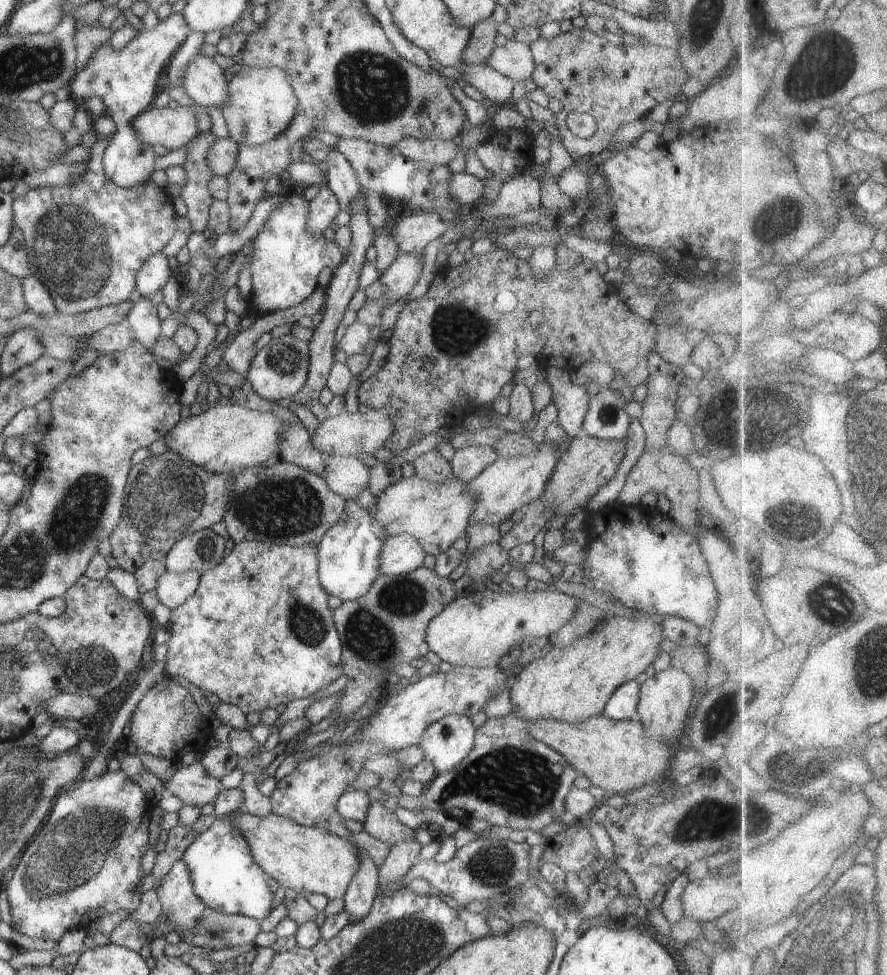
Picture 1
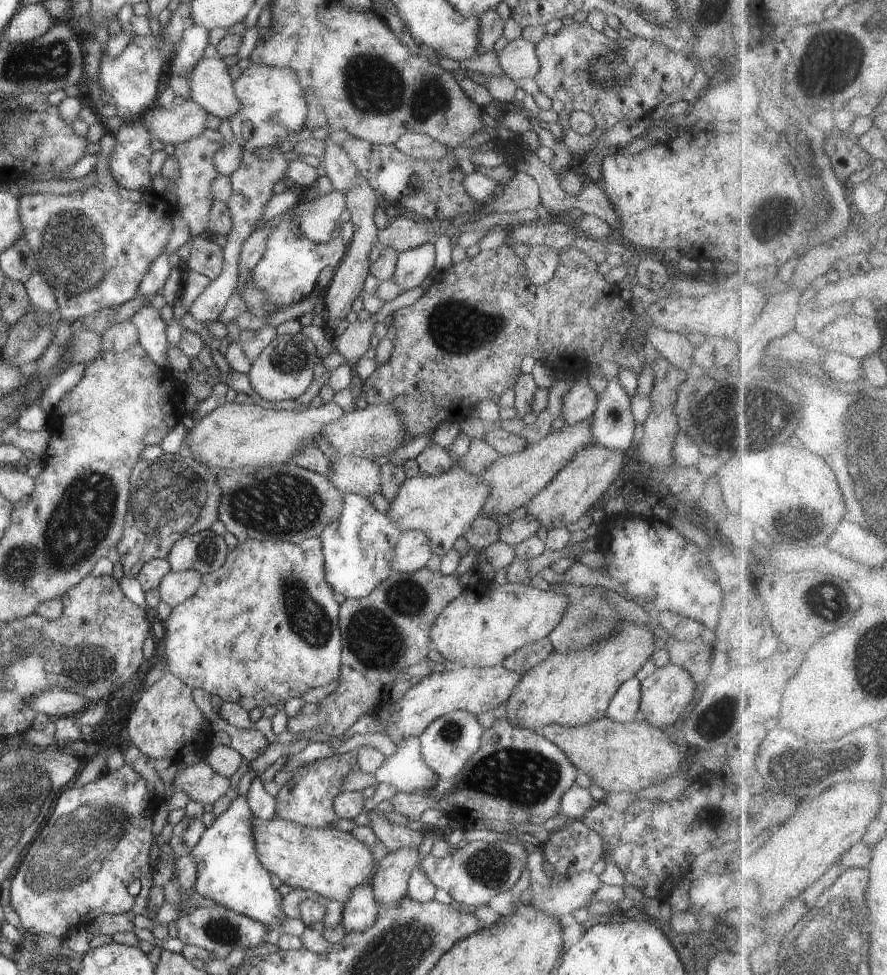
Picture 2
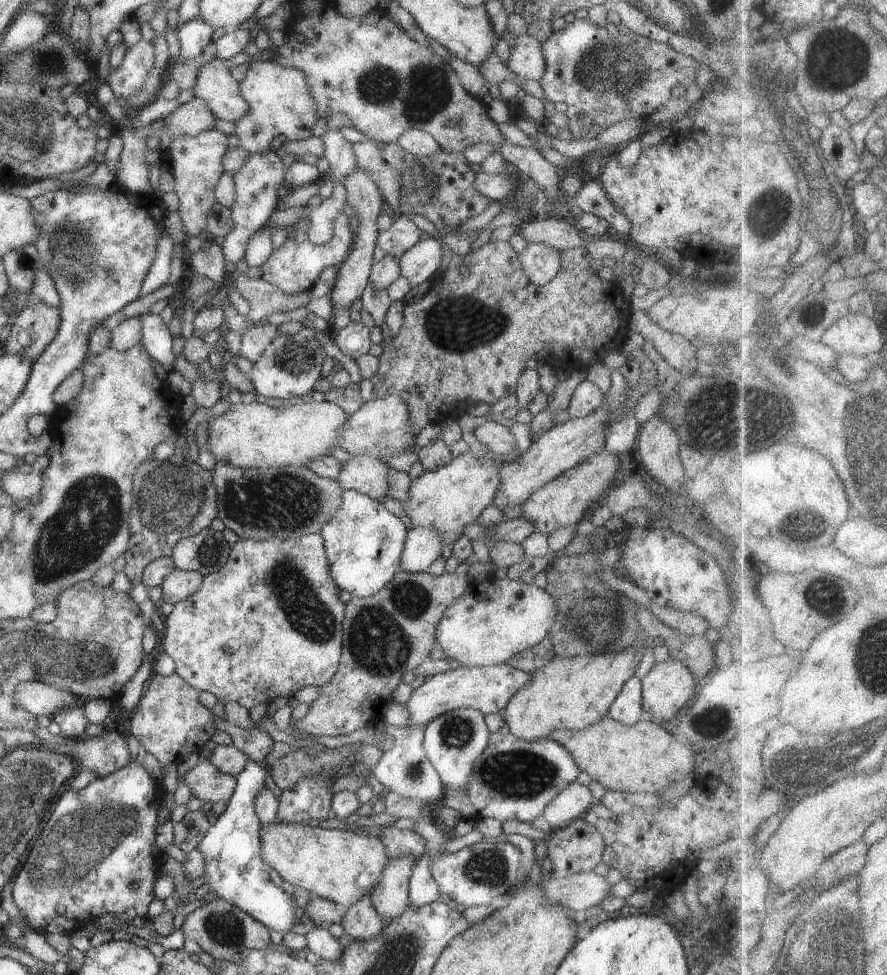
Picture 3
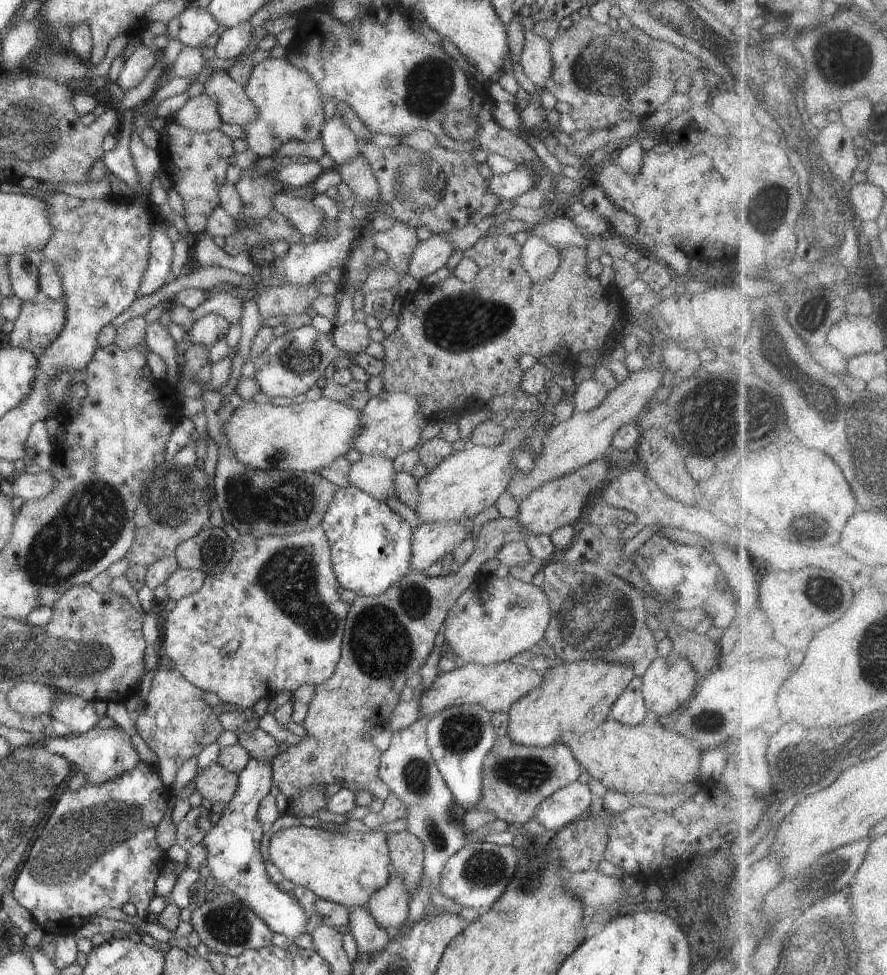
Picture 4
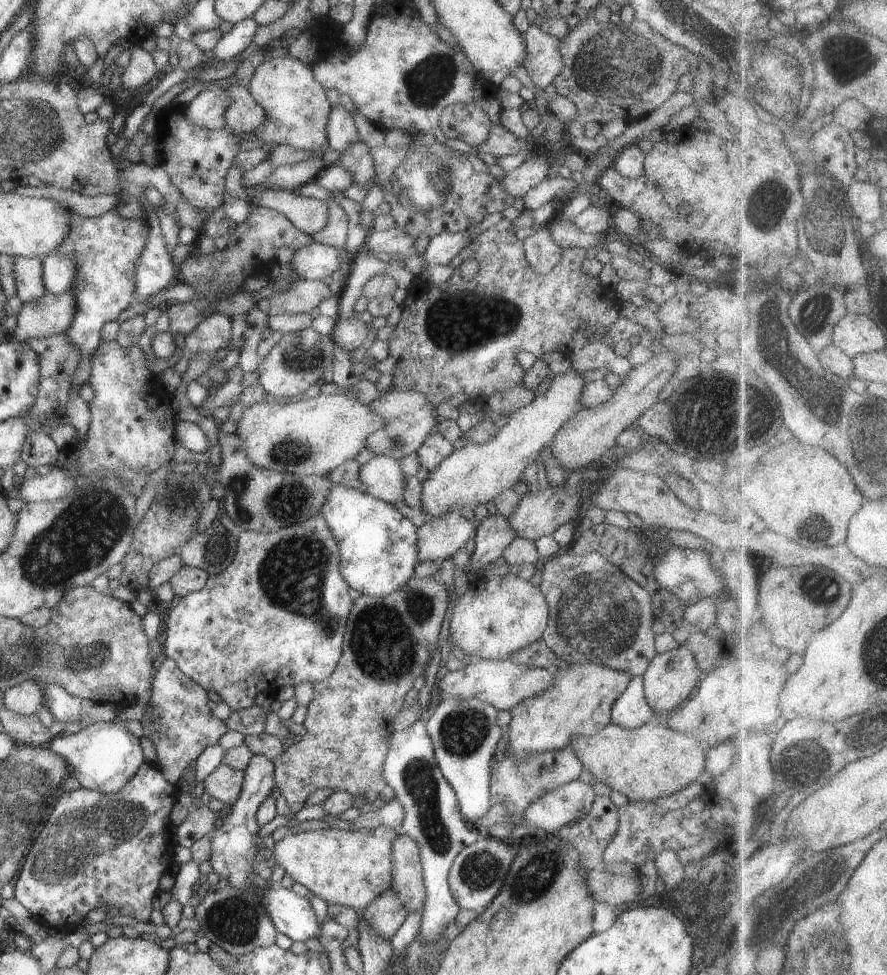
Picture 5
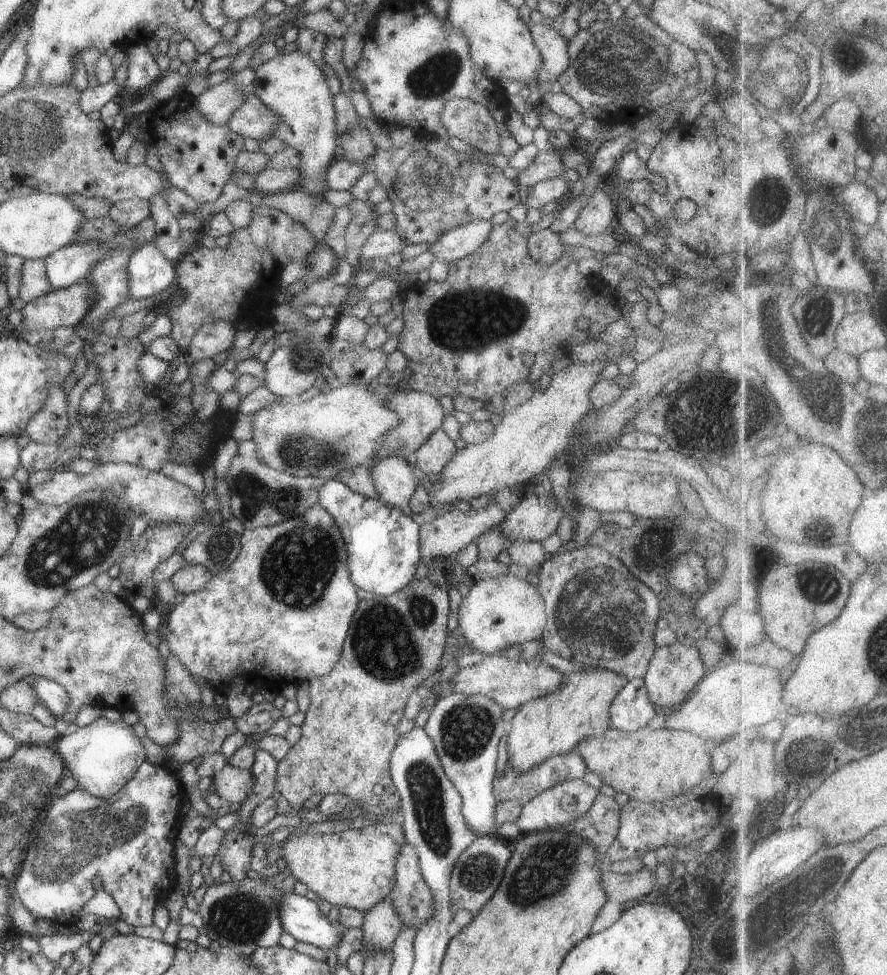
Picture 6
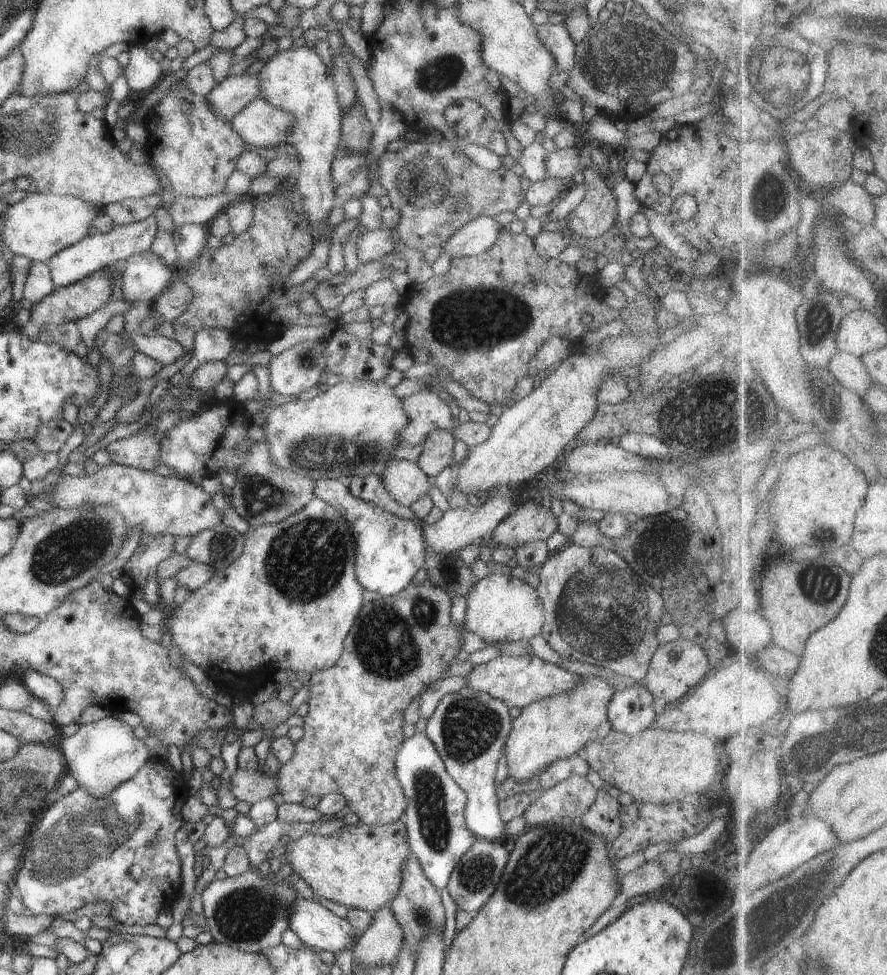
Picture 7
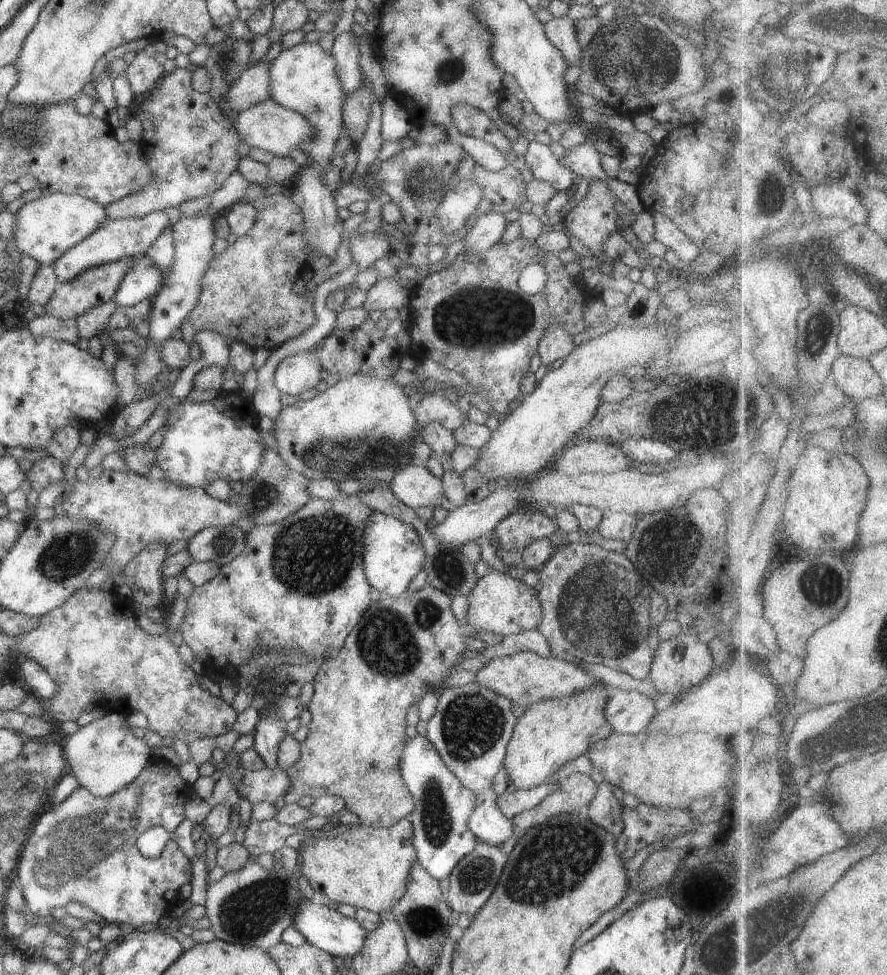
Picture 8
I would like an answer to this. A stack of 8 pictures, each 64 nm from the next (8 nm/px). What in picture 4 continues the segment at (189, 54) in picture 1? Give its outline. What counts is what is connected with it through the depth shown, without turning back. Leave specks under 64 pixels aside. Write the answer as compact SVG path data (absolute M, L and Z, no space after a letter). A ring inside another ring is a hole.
M208 6L202 8L187 8L178 16L180 26L178 39L182 45L190 48L204 46L206 38L217 31L220 24L208 12Z

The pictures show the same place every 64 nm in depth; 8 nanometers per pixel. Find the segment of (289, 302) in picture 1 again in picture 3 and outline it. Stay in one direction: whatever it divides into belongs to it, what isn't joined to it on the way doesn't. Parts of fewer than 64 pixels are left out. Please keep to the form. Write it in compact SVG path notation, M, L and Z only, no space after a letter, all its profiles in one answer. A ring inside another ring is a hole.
M340 212L334 218L333 232L334 235L327 244L310 242L304 236L298 239L287 238L281 248L273 250L268 262L262 264L262 268L260 268L262 275L259 278L262 278L268 284L272 284L272 286L276 286L276 288L280 288L282 292L286 292L290 296L304 292L304 290L312 290L323 270L329 266L337 269L350 253L354 236L352 236L350 230L350 218L344 212Z

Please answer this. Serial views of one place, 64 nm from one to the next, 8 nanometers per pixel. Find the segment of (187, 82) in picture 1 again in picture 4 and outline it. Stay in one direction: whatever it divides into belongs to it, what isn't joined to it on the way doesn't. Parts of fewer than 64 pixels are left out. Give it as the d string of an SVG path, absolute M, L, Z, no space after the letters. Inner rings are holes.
M214 70L212 78L204 83L203 94L218 100L218 114L224 123L242 127L258 120L258 108L246 95L245 88L234 82L227 72Z

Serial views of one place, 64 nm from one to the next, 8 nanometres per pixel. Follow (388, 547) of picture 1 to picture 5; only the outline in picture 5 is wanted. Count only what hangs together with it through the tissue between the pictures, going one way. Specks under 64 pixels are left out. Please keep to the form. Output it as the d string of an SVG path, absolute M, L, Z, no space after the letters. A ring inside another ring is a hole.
M459 511L450 512L444 517L432 517L425 525L418 528L418 551L417 561L440 563L453 555L468 542L469 538L474 538L478 530L479 521L471 522L466 519Z

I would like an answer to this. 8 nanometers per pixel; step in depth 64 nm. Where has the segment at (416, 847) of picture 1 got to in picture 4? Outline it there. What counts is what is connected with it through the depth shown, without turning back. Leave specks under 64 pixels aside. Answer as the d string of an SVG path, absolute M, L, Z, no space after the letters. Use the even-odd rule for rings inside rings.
M393 870L392 874L386 886L374 892L366 905L376 924L380 924L380 928L389 933L390 930L403 926L409 914L408 890L402 882L402 876Z

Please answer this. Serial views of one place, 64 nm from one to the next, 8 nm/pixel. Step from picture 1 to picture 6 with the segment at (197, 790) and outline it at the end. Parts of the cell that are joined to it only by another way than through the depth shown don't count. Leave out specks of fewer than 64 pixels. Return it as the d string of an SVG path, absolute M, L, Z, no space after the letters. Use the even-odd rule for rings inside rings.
M227 763L220 772L210 778L209 784L214 786L220 798L234 804L246 802L246 798L250 798L252 788L254 788L254 780L248 770L239 770Z

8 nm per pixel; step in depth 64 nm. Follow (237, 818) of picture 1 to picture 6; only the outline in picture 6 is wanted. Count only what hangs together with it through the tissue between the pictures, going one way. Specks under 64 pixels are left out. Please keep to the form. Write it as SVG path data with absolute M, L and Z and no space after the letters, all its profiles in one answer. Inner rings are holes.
M380 822L338 834L291 835L281 848L287 874L306 884L320 899L331 905L368 912L389 898L396 884L396 860L404 842L406 836L401 824Z

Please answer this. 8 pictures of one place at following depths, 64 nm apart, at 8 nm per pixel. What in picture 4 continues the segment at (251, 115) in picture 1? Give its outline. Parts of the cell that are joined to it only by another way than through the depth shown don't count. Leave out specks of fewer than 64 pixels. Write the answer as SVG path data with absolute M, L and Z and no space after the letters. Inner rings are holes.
M266 58L252 70L250 80L245 87L246 95L258 108L258 120L244 124L244 141L248 143L248 149L256 152L259 158L273 157L282 144L287 142L314 142L321 138L322 130L325 126L324 107L325 103L320 96L318 84L312 80L310 74L296 68L287 58Z

